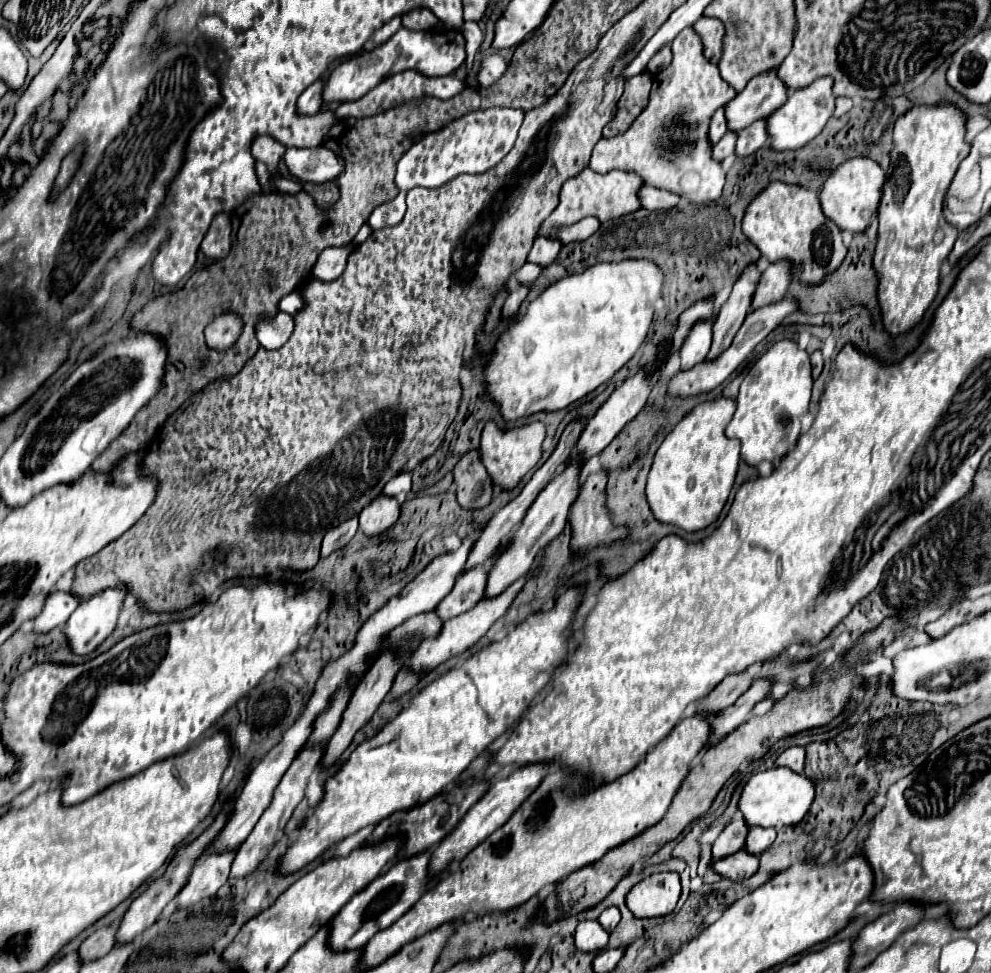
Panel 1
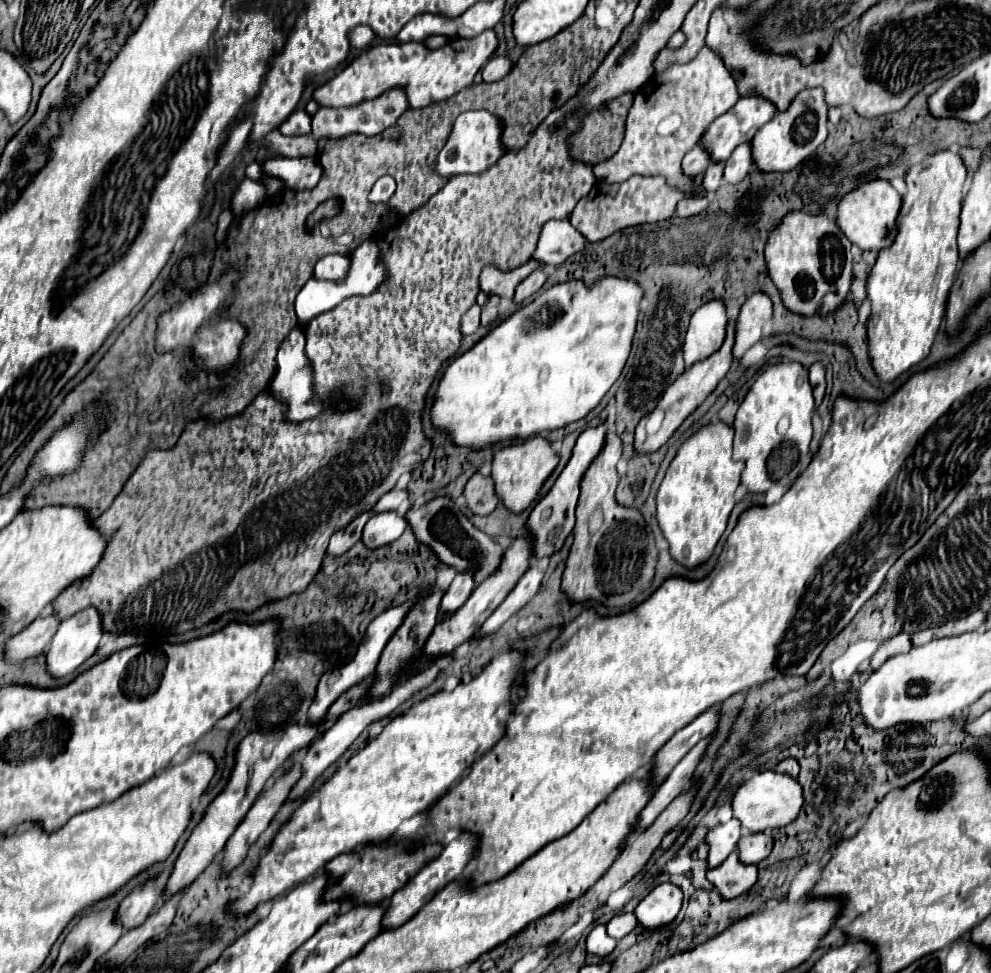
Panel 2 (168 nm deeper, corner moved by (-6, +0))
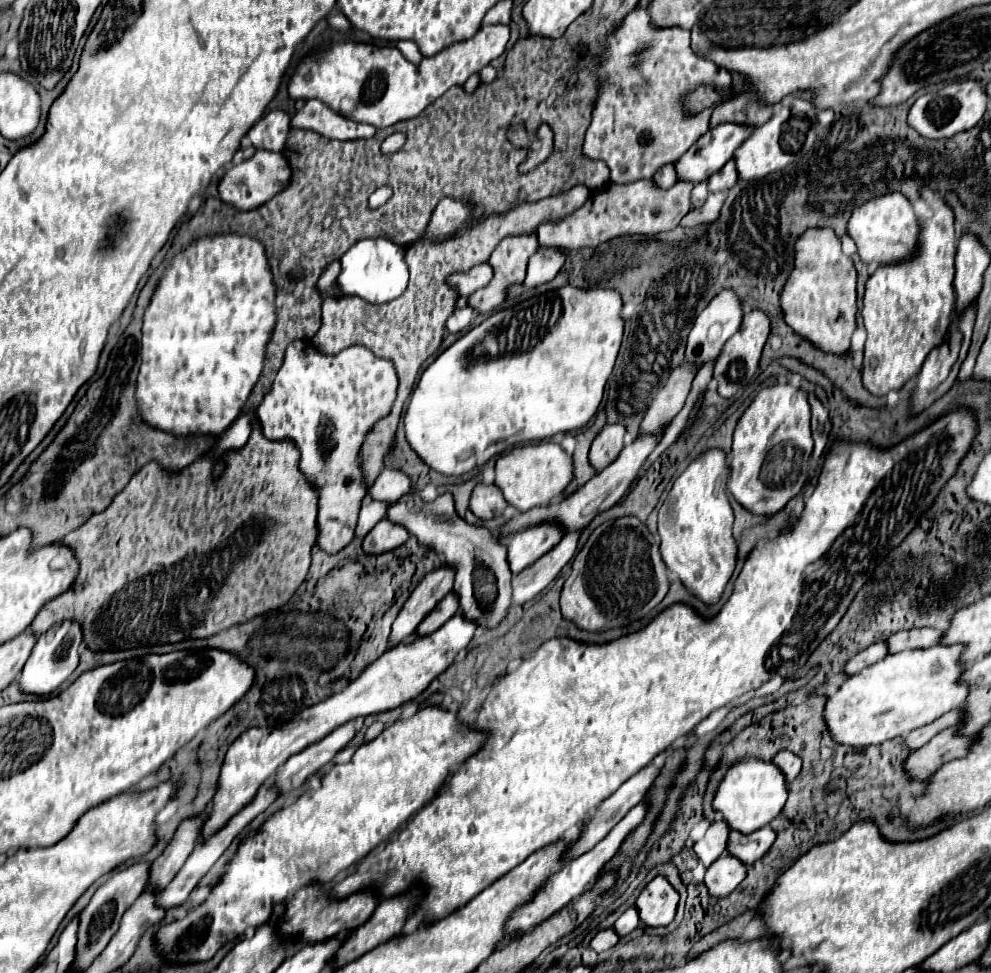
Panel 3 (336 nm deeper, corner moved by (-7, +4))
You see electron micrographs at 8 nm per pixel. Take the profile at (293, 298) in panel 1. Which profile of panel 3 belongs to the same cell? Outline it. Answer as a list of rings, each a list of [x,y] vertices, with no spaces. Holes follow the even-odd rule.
[[[364,239],[356,243],[342,257],[342,271],[338,285],[344,293],[358,295],[370,303],[386,303],[400,297],[408,285],[408,263],[404,261],[404,247],[392,243],[390,239]]]

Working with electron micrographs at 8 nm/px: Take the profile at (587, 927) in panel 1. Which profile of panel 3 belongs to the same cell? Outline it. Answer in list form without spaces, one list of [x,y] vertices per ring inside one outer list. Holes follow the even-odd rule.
[[[604,929],[604,931],[598,931],[594,935],[594,939],[590,941],[590,947],[596,951],[596,953],[602,953],[602,951],[608,951],[612,949],[616,943],[618,943],[618,935],[614,929]]]

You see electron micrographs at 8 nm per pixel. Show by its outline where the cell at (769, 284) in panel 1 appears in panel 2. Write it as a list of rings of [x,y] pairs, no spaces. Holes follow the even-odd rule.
[[[763,291],[753,293],[741,307],[739,319],[737,319],[737,335],[735,335],[735,347],[733,355],[741,357],[751,345],[755,345],[761,339],[763,325],[773,315],[773,303],[771,297]]]

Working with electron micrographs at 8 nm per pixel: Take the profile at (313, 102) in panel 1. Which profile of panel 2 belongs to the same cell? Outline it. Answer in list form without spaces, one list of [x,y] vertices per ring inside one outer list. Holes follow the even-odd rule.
[[[299,109],[289,115],[289,119],[279,127],[283,135],[303,135],[311,131],[311,115],[305,109]]]

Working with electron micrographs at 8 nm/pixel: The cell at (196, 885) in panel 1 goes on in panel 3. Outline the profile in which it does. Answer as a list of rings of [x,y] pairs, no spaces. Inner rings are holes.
[[[350,721],[336,727],[322,741],[316,741],[304,751],[292,755],[276,773],[276,787],[280,789],[280,793],[300,787],[308,775],[316,773],[326,763],[330,763],[334,755],[354,739],[354,735],[356,735],[356,727],[354,721]]]

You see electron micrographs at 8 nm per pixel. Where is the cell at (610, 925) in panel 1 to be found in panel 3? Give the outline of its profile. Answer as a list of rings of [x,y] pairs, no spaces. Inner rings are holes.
[[[630,907],[630,909],[626,909],[624,915],[614,923],[614,929],[616,929],[616,933],[618,933],[620,937],[624,937],[624,935],[632,933],[638,925],[640,925],[638,911],[636,911],[636,907]]]

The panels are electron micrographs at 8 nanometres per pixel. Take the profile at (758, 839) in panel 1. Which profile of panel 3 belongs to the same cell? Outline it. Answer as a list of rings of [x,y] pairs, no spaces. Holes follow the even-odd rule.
[[[766,827],[766,829],[758,829],[754,833],[736,833],[730,831],[728,835],[728,853],[736,859],[740,859],[744,865],[752,865],[754,861],[758,861],[774,843],[776,833]]]

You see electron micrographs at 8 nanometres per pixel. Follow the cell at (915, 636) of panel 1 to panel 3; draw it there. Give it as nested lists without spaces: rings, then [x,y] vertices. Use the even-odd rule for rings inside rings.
[[[884,641],[874,643],[874,645],[870,645],[868,649],[856,653],[856,655],[844,665],[844,673],[846,673],[846,675],[856,675],[856,673],[860,673],[862,669],[870,667],[872,663],[876,663],[876,661],[880,661],[880,659],[884,659],[884,657],[886,657],[886,643],[884,643]]]

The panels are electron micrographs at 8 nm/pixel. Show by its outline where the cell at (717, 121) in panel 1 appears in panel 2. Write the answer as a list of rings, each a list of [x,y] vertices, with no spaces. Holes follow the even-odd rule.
[[[695,145],[695,149],[691,149],[685,157],[683,157],[683,171],[691,177],[703,173],[707,169],[709,161],[707,161],[707,153],[703,153],[703,145]]]

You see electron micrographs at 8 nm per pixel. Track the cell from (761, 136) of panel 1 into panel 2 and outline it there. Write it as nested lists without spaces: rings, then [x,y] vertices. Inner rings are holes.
[[[751,143],[747,145],[739,145],[739,149],[735,149],[735,153],[731,153],[731,157],[725,161],[725,179],[729,183],[739,183],[749,169],[753,167],[753,155],[751,155]]]

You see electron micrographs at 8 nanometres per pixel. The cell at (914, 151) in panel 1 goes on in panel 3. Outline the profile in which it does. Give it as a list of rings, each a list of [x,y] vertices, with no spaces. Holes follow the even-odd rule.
[[[922,189],[922,199],[932,209],[932,219],[922,223],[920,251],[912,261],[878,267],[866,283],[862,317],[868,339],[864,347],[862,383],[874,397],[884,397],[888,391],[900,389],[918,375],[928,353],[942,345],[952,321],[956,253],[954,215],[932,189]]]

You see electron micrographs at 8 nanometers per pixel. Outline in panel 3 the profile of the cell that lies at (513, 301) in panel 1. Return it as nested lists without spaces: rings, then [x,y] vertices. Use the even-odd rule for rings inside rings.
[[[540,247],[528,261],[528,275],[524,285],[538,287],[542,283],[552,281],[552,277],[556,277],[556,273],[562,269],[564,261],[566,261],[566,255],[562,251]]]

